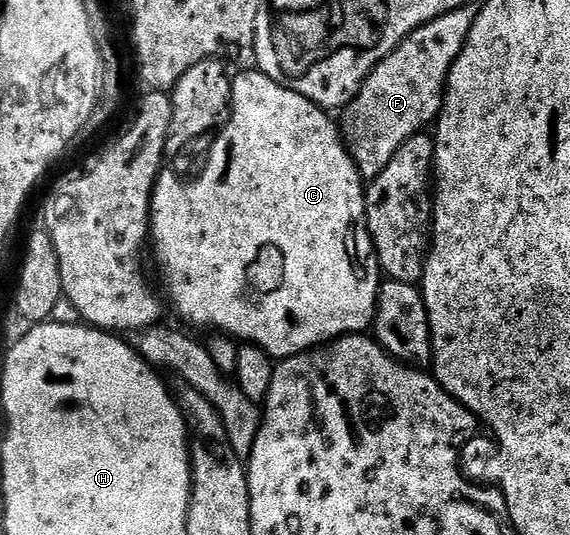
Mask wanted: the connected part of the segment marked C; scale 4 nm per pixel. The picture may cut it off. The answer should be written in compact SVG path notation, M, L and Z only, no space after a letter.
M244 72L233 79L230 115L219 129L215 137L217 140L208 152L208 161L197 180L179 180L169 170L161 171L156 186L152 189L150 248L151 251L152 248L156 251L156 264L160 267L168 300L176 307L178 315L184 316L189 312L194 319L200 320L204 328L216 328L212 330L237 341L256 345L272 358L287 358L297 356L299 352L311 352L321 344L327 344L329 340L367 333L376 317L376 300L380 294L382 273L364 213L366 184L345 147L337 121L332 121L328 117L331 115L310 102L310 98L298 94L287 83L276 80L271 80L264 72Z

